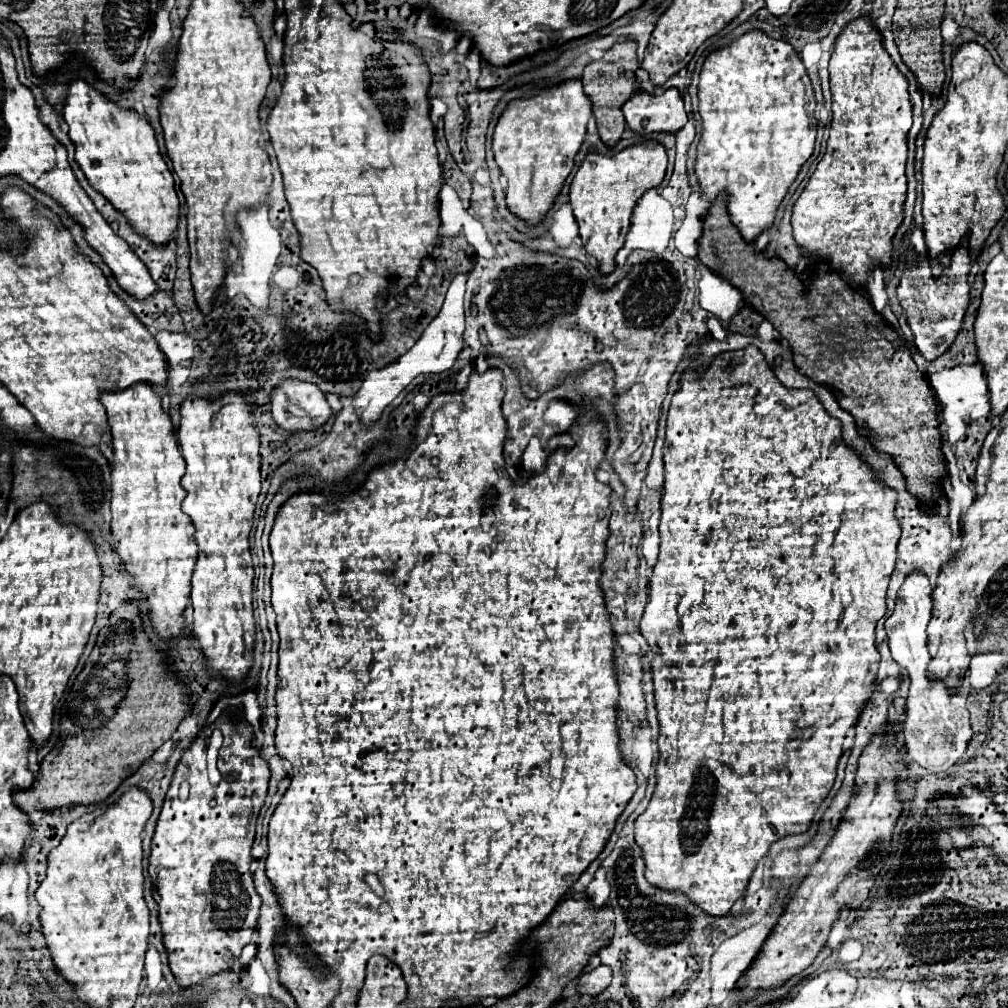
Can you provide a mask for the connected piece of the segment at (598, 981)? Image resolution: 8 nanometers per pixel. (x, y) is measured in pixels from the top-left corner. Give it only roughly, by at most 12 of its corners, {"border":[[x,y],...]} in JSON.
{"border":[[600,965],[581,975],[579,993],[599,995],[611,983],[611,969]]}

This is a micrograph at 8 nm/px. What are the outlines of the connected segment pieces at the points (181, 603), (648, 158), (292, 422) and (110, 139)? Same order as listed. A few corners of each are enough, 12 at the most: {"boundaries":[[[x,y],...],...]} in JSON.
{"boundaries":[[[153,385],[101,391],[113,547],[163,639],[197,559]],[[667,149],[587,153],[569,201],[583,247],[611,273]],[[283,379],[271,413],[293,433],[323,425],[331,407],[317,385]],[[81,77],[63,117],[89,183],[153,243],[179,201],[147,117]]]}

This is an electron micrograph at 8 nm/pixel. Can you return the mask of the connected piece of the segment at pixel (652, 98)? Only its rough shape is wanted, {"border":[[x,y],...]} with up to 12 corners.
{"border":[[675,87],[633,93],[623,105],[637,133],[675,133],[687,123]]}

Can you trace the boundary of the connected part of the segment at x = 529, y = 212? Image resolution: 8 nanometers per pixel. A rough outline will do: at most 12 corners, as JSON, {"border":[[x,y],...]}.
{"border":[[581,79],[507,103],[493,153],[507,205],[539,223],[573,169]]}

